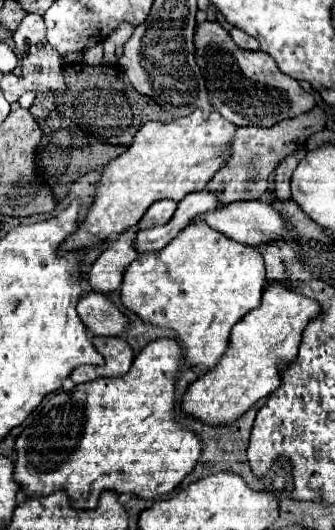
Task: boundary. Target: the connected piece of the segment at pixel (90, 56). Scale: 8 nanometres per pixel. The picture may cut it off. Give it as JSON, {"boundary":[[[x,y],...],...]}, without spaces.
{"boundary":[[[96,45],[88,51],[84,51],[84,63],[88,65],[100,65],[102,63],[102,45]]]}

